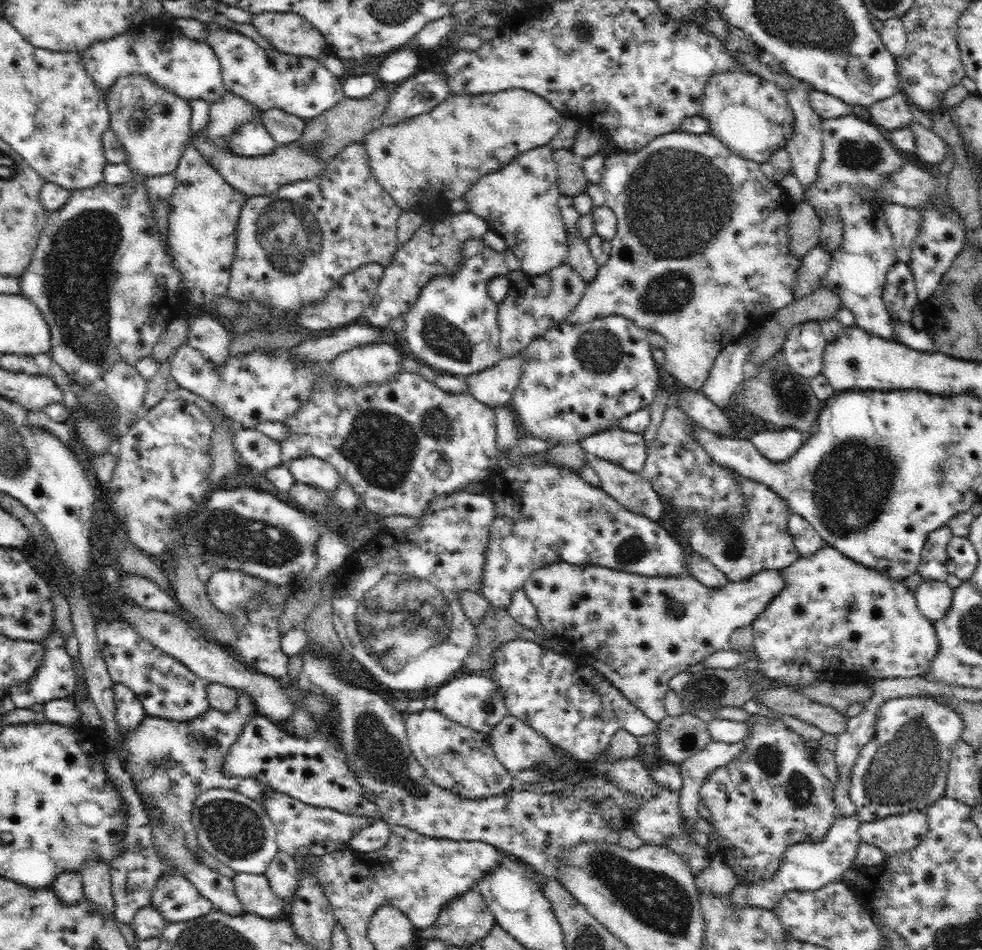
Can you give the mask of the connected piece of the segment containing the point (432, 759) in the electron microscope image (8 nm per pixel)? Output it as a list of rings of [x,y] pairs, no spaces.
[[[436,709],[407,712],[404,722],[413,757],[424,767],[434,784],[470,800],[506,794],[515,785],[514,774],[496,757],[489,733],[462,726]]]

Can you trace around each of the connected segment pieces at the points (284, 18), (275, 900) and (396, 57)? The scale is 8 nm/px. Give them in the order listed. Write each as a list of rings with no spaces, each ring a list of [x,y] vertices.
[[[261,12],[252,15],[251,24],[276,50],[283,53],[317,59],[327,47],[327,42],[320,30],[300,14]]]
[[[236,873],[231,879],[246,913],[272,919],[287,910],[289,904],[272,892],[265,874]]]
[[[400,50],[382,62],[378,74],[382,84],[395,86],[413,77],[419,69],[418,56],[412,50]]]

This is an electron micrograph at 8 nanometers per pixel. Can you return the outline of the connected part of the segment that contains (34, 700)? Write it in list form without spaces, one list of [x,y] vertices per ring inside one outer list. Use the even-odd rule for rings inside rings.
[[[54,626],[51,630],[53,632],[48,633],[39,642],[43,646],[44,656],[37,671],[30,678],[27,678],[27,681],[20,681],[18,685],[12,685],[9,696],[16,709],[26,709],[33,704],[43,704],[46,701],[73,695],[77,688],[77,675],[73,661],[66,651],[66,641],[64,641],[62,633],[58,633],[58,628]]]

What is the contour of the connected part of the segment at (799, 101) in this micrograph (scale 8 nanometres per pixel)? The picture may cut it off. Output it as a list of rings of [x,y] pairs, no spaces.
[[[800,82],[795,89],[786,90],[788,106],[794,111],[794,132],[784,148],[790,155],[793,174],[798,177],[804,190],[808,190],[818,178],[818,166],[822,160],[823,118],[810,106],[808,93],[815,88],[810,84]]]

